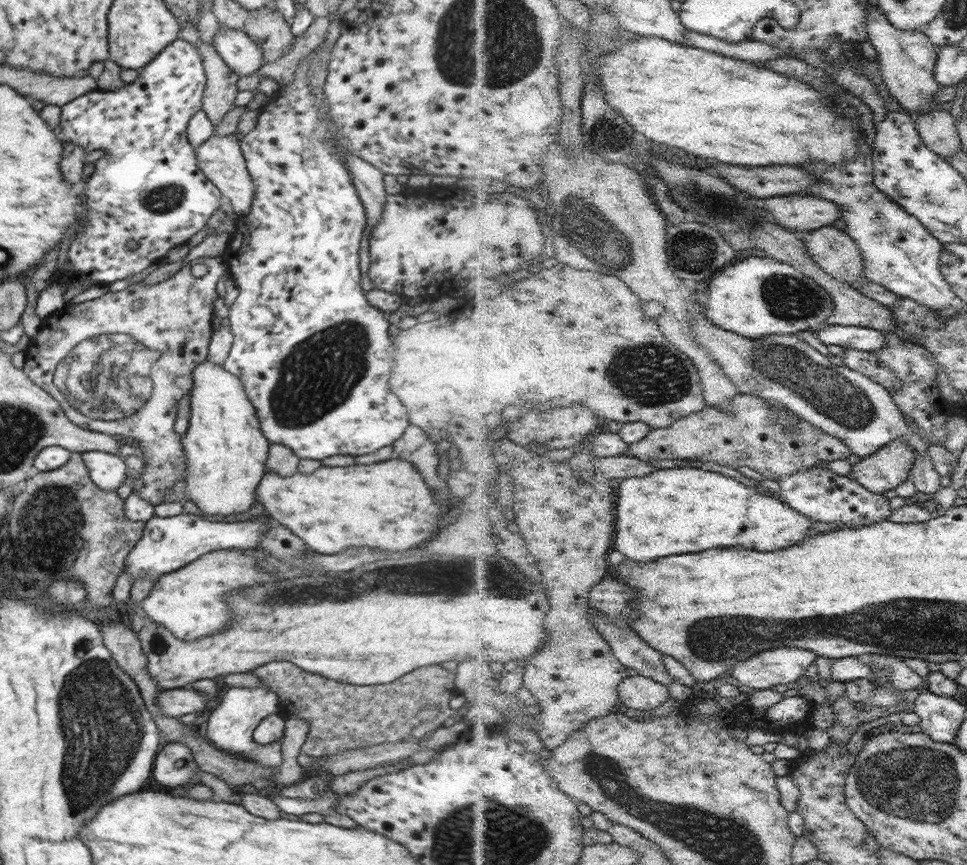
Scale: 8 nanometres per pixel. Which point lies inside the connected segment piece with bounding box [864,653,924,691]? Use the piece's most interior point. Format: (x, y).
(904, 677)

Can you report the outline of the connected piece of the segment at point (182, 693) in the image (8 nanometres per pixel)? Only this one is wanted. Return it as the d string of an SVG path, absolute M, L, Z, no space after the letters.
M182 687L162 690L155 701L165 717L181 717L204 710L209 700L198 691Z

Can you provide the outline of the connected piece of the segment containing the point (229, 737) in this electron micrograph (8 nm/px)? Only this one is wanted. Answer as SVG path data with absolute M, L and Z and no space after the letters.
M254 680L253 684L246 687L228 687L226 694L221 696L218 707L210 714L208 722L204 725L206 739L217 749L226 754L234 754L235 757L246 756L264 767L278 767L282 762L282 753L279 748L258 745L252 739L252 732L258 723L270 716L277 714L278 693L268 688L262 680Z

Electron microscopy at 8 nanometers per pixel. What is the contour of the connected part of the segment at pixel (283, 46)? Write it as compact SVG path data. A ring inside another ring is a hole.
M274 5L246 11L243 31L261 48L265 64L278 60L295 40L291 23Z

